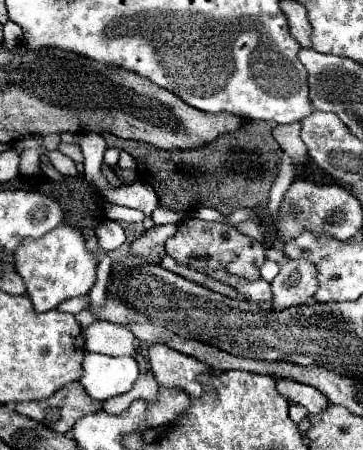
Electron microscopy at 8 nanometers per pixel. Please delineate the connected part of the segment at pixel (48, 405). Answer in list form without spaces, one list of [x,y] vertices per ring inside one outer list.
[[[78,381],[58,389],[48,399],[16,403],[16,413],[32,417],[56,433],[68,433],[70,427],[74,427],[82,415],[90,415],[90,411],[102,411],[102,401],[82,391],[82,383]]]

